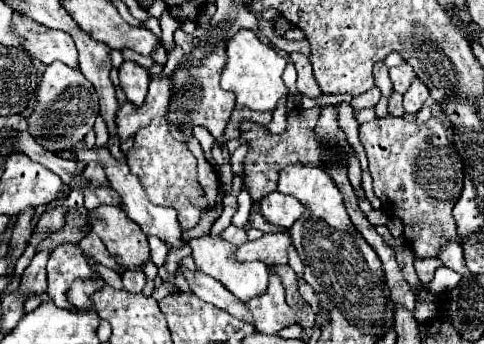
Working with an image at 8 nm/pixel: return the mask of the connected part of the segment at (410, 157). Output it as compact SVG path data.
M388 113L386 117L376 117L374 121L360 125L360 141L368 155L370 175L374 179L374 195L382 201L382 211L402 221L406 241L412 247L416 259L438 257L448 241L458 239L454 217L450 211L456 205L464 187L464 163L454 143L448 141L448 131L444 123L436 117L420 123L414 117L396 117Z

